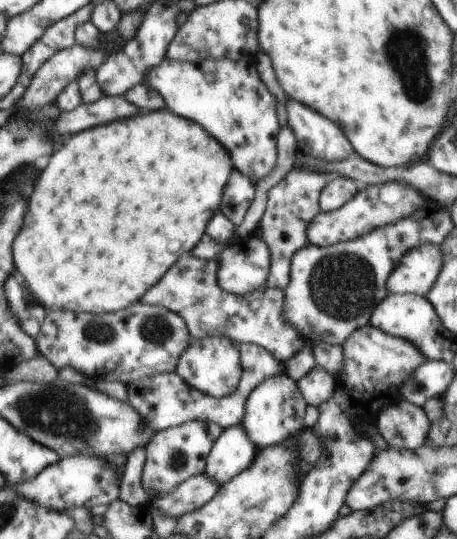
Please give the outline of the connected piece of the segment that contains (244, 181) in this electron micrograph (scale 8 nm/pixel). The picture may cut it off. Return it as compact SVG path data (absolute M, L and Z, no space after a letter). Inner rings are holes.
M234 169L224 189L219 211L236 227L240 227L255 196L255 183L240 170Z

